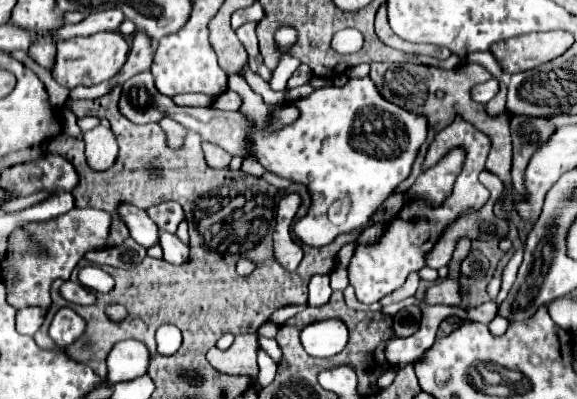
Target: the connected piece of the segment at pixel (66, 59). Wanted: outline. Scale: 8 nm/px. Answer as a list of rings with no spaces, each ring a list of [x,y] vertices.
[[[104,31],[90,37],[70,37],[64,41],[60,39],[52,77],[66,89],[74,89],[78,85],[90,87],[112,79],[126,63],[126,57],[128,57],[128,43],[120,31]]]

